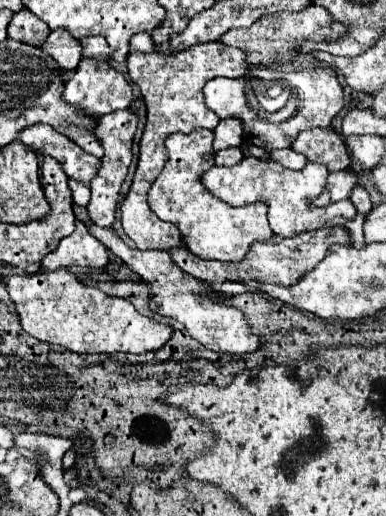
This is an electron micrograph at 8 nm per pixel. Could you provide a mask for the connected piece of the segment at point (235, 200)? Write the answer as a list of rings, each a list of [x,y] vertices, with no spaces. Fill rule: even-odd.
[[[246,157],[240,163],[236,163],[234,167],[214,165],[212,169],[208,169],[202,175],[202,185],[214,197],[222,199],[224,203],[228,203],[232,207],[242,207],[242,205],[256,203],[256,201],[266,203],[268,205],[268,221],[270,221],[272,231],[282,237],[292,237],[292,235],[298,235],[304,231],[320,229],[334,217],[344,217],[344,219],[356,217],[356,207],[348,199],[310,211],[310,199],[316,199],[324,191],[326,177],[328,177],[328,169],[324,165],[308,163],[308,165],[304,165],[304,169],[294,171],[294,169],[286,169],[274,161]]]

